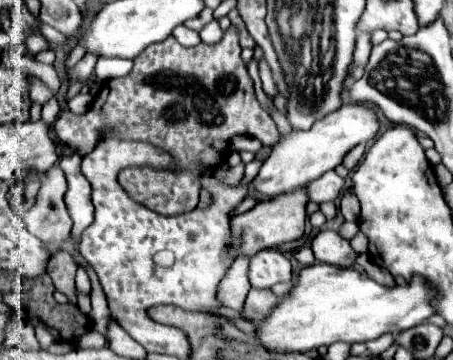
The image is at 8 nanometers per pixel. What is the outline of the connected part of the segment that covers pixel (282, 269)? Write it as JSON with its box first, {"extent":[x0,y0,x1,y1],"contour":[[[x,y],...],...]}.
{"extent":[250,250,292,288],"contour":[[[262,250],[250,258],[250,284],[254,288],[270,288],[276,282],[290,282],[292,266],[278,250]]]}

